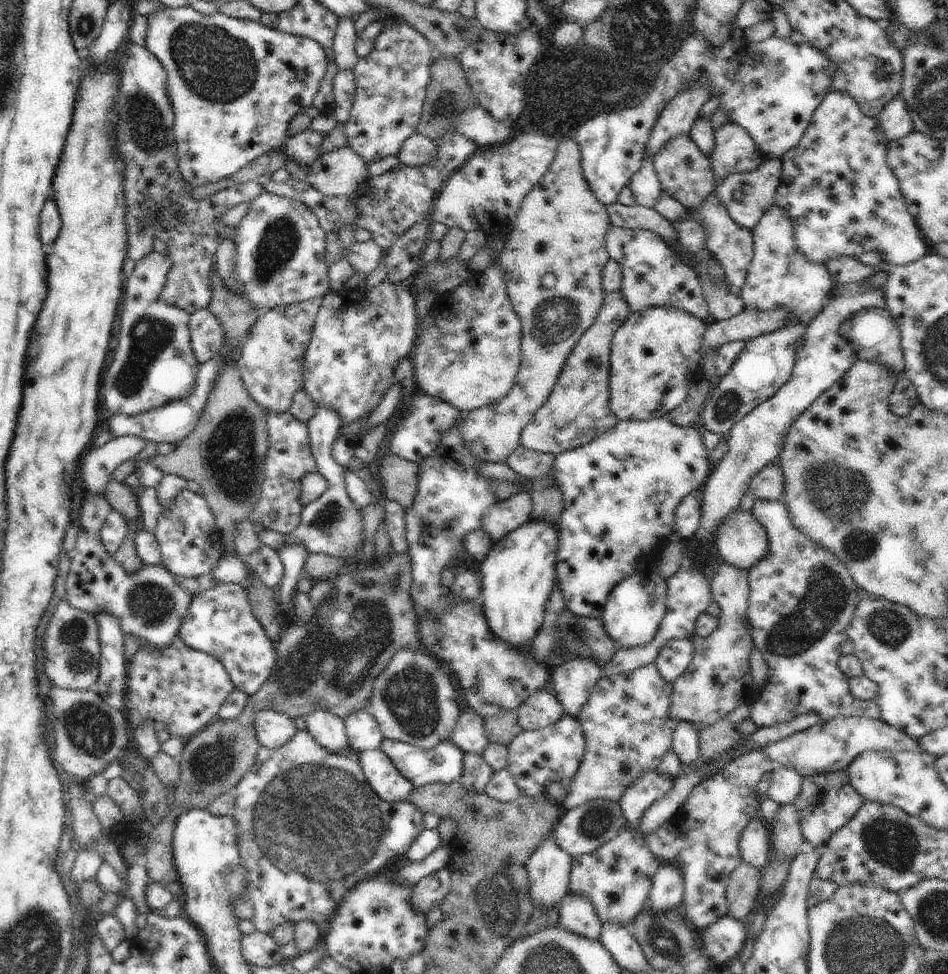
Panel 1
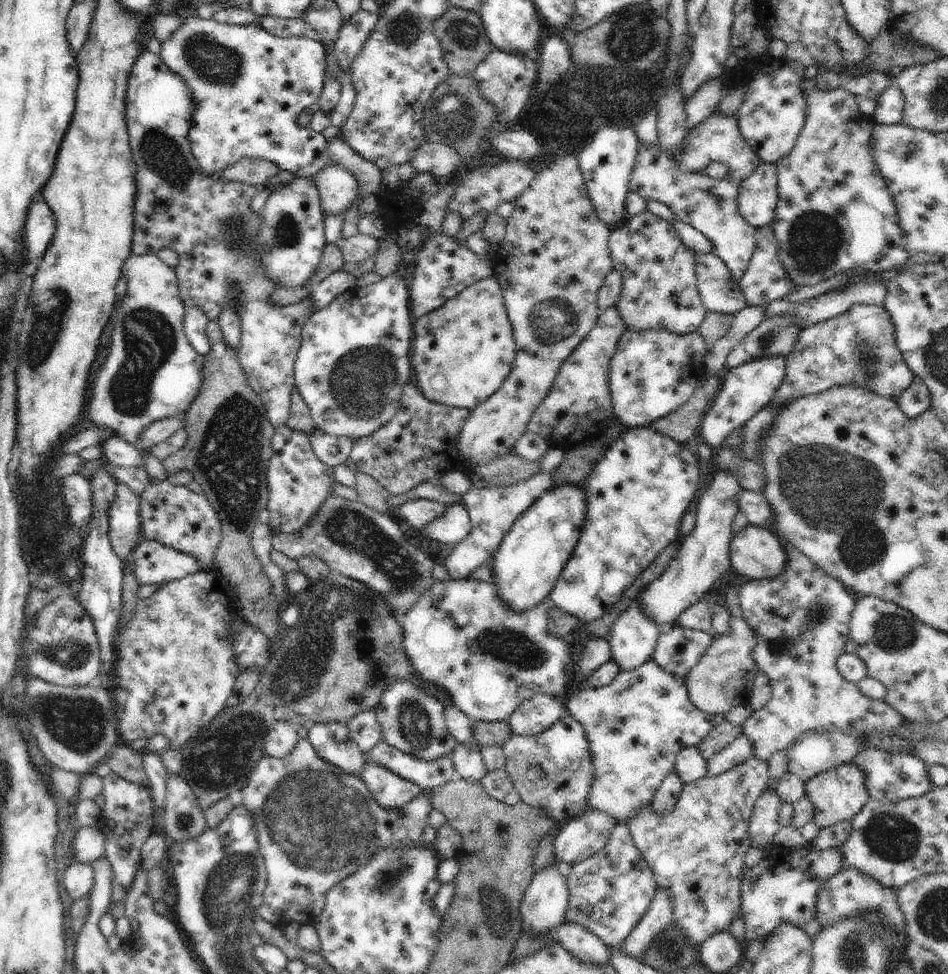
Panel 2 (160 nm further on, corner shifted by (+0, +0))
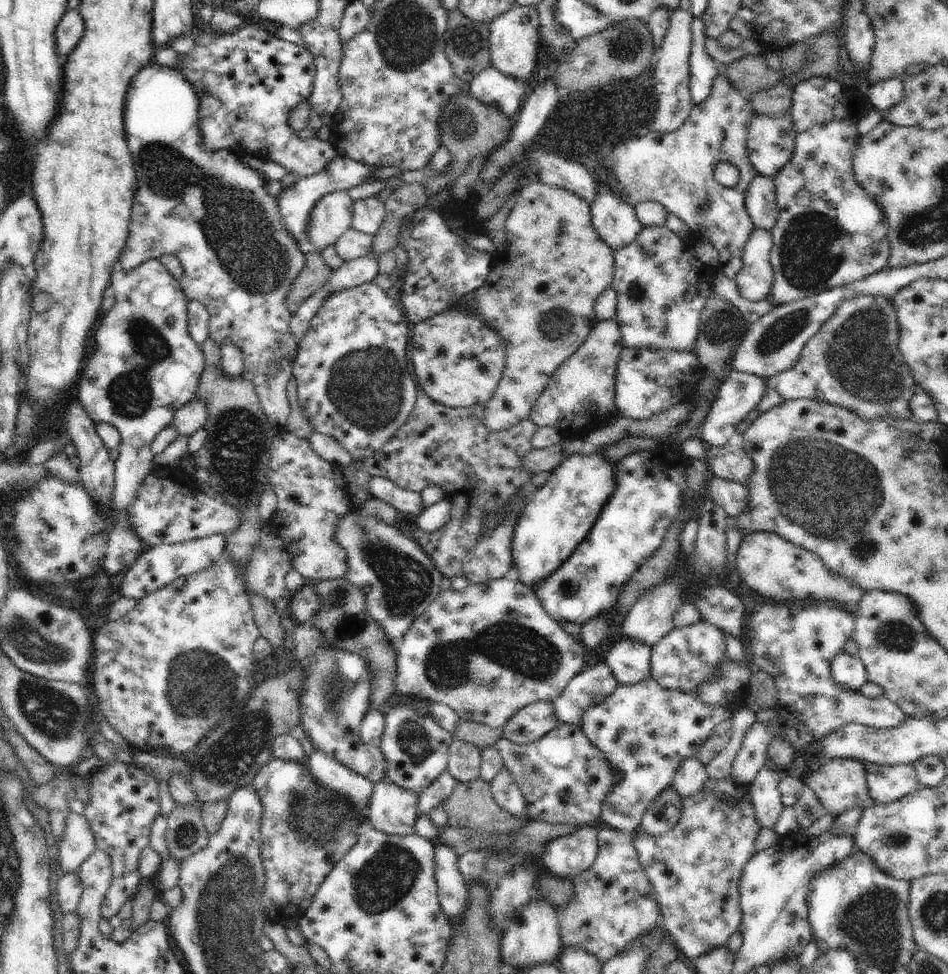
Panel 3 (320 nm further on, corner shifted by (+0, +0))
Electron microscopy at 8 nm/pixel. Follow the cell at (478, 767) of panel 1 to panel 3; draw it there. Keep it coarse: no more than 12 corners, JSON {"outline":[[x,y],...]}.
{"outline":[[453,741],[446,771],[457,781],[475,781],[481,750]]}

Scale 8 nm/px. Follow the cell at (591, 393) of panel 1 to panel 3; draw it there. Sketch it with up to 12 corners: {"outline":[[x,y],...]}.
{"outline":[[597,322],[550,377],[529,419],[584,439],[617,412],[623,347]]}

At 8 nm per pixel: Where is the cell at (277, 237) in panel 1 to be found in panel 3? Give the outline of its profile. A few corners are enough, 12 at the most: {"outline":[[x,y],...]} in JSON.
{"outline":[[338,156],[277,196],[299,244],[311,210],[334,191],[374,182],[377,167]]}

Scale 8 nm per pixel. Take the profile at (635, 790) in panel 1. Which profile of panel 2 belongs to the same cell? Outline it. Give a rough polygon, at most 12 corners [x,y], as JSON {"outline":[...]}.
{"outline":[[752,756],[625,823],[694,950],[741,914]]}

